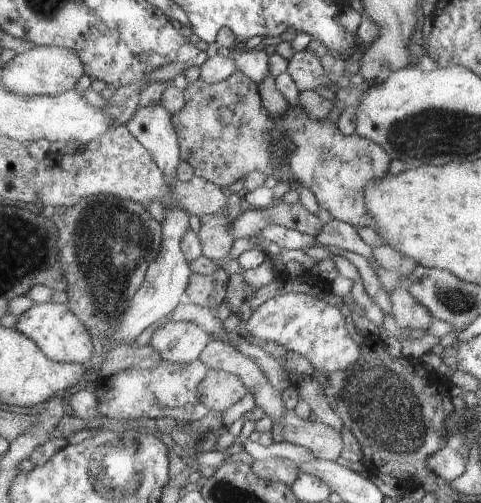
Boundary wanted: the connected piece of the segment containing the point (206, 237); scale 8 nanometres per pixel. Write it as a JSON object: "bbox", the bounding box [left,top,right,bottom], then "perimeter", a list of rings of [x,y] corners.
{"bbox":[198,193,247,262],"perimeter":[[[243,193],[229,194],[228,201],[224,211],[202,216],[202,226],[198,234],[203,245],[203,255],[213,262],[230,254],[238,239],[231,229],[247,208]]]}

